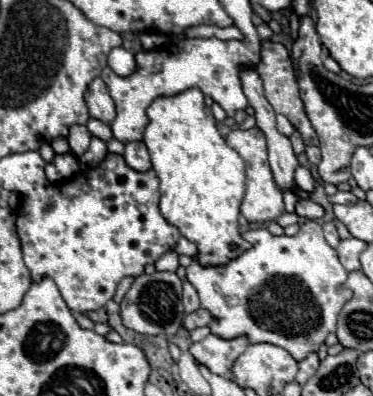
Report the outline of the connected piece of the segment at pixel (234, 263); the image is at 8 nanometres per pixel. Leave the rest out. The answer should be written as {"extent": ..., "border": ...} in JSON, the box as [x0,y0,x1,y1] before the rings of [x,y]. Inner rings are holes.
{"extent":[187,220,353,360],"border":[[[305,220],[295,236],[273,236],[267,228],[257,228],[245,232],[243,238],[253,246],[237,260],[231,260],[227,266],[203,268],[195,258],[187,268],[187,280],[195,286],[201,306],[213,316],[209,328],[221,338],[237,338],[245,334],[249,342],[271,342],[285,348],[295,360],[303,360],[307,354],[319,350],[327,334],[335,332],[337,314],[353,296],[353,292],[345,286],[347,270],[339,262],[337,252],[325,242],[321,224],[315,220]]]}

